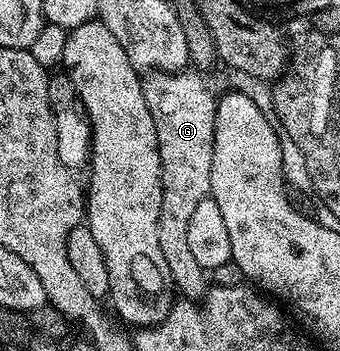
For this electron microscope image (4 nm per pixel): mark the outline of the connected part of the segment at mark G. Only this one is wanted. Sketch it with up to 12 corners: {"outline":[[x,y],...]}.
{"outline":[[197,71],[142,81],[162,167],[160,251],[201,301],[188,222],[207,200],[218,102]]}

